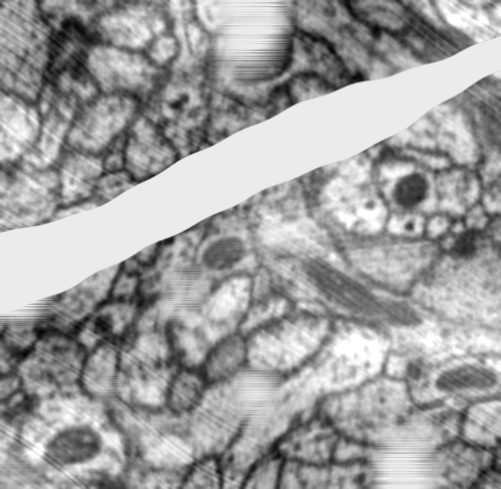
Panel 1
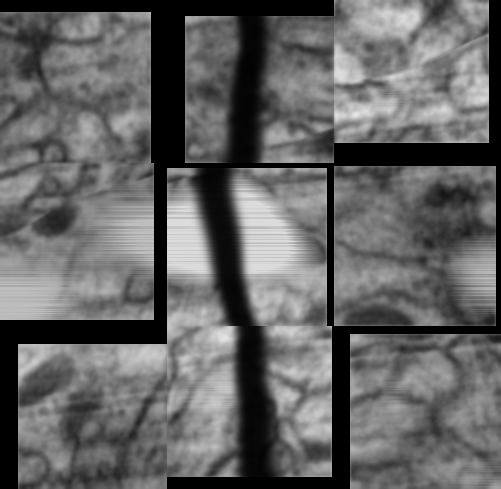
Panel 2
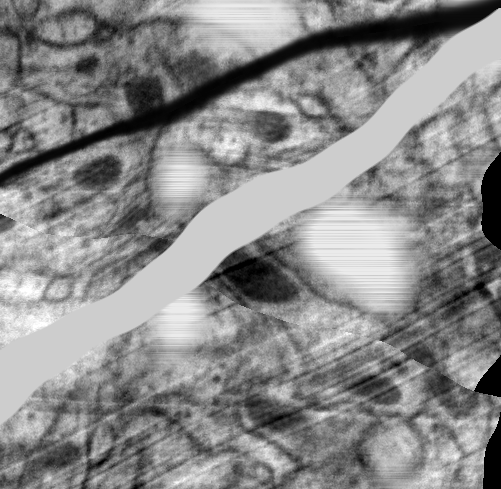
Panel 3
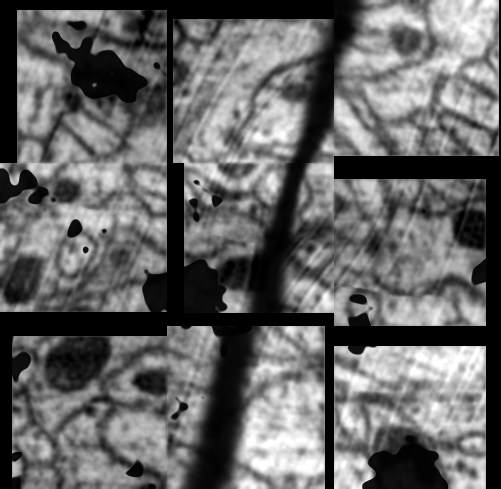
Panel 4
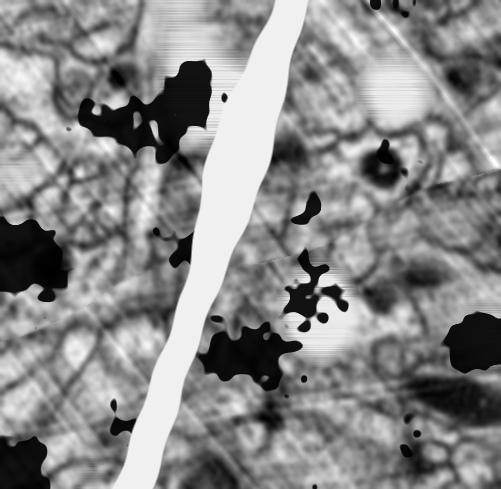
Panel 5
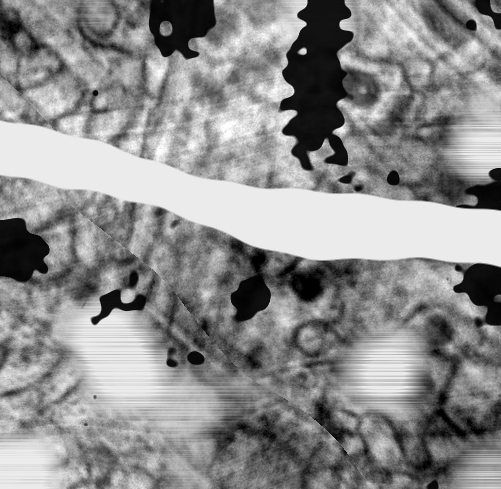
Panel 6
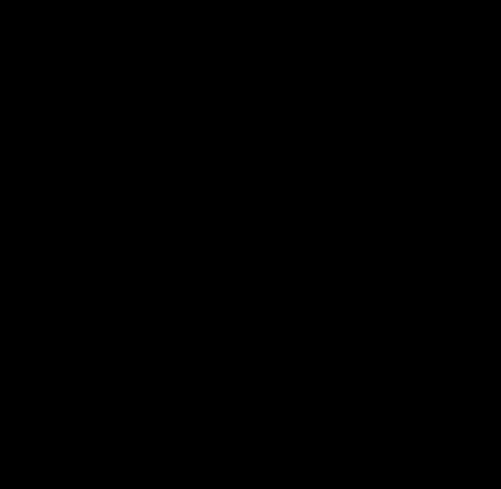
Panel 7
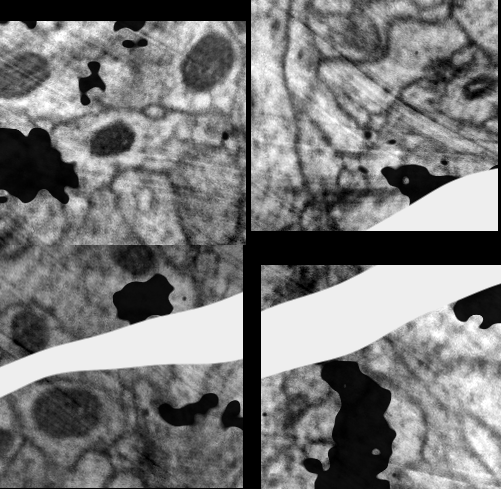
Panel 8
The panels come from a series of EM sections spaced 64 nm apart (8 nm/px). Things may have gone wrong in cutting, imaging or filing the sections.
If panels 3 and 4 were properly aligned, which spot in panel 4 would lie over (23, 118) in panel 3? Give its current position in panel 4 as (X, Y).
(423, 95)

